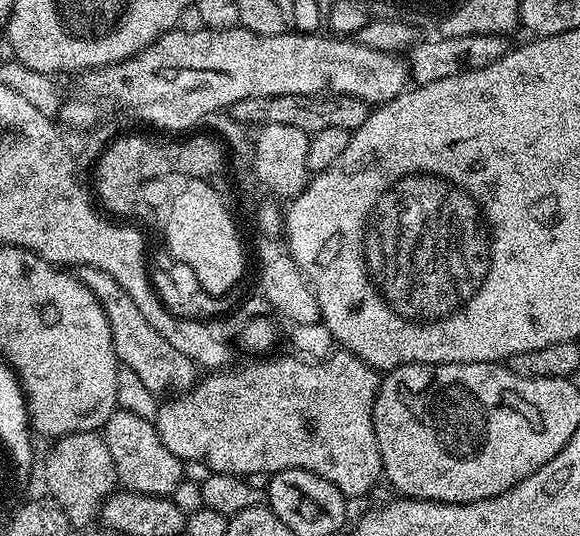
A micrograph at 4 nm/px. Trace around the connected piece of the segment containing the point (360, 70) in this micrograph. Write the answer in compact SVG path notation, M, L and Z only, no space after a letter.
M203 26L199 28L197 32L184 32L181 30L165 32L160 39L156 42L152 42L144 50L140 50L132 58L122 60L118 64L101 69L101 71L97 73L98 92L102 96L107 96L108 99L114 100L116 107L123 108L126 112L131 112L136 119L143 120L144 123L151 124L154 128L163 128L166 132L174 132L170 134L186 134L191 130L197 129L197 124L200 123L205 116L210 116L213 112L220 111L221 108L222 111L229 110L231 106L244 98L264 98L265 96L275 96L276 94L300 94L301 96L307 96L308 94L324 94L327 92L328 94L348 94L349 96L360 98L367 106L377 106L387 104L392 98L396 98L400 93L406 91L408 87L408 64L405 59L399 58L395 53L368 50L368 46L360 46L355 43L352 38L335 38L330 34L325 34L326 36L306 35L310 34L303 34L298 30L287 30L280 33L279 36L261 36L260 34L252 34L247 28L241 26L235 26L233 28L208 28Z

